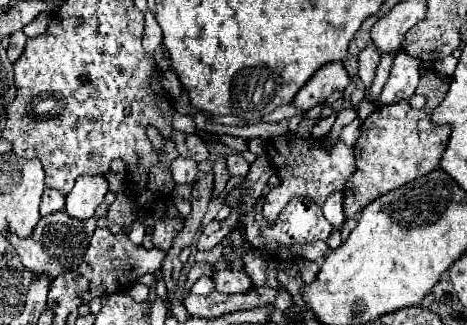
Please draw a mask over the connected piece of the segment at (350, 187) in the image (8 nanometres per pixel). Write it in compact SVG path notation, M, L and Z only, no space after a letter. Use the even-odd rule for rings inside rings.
M429 70L429 74L421 74L419 86L415 94L427 98L427 106L415 110L409 102L397 102L393 106L379 106L361 126L361 136L355 144L355 158L357 170L345 184L345 216L353 218L359 210L363 210L369 202L377 200L379 196L419 178L439 168L441 154L447 148L447 140L451 134L449 126L435 126L431 124L431 110L445 98L449 90L451 78Z

